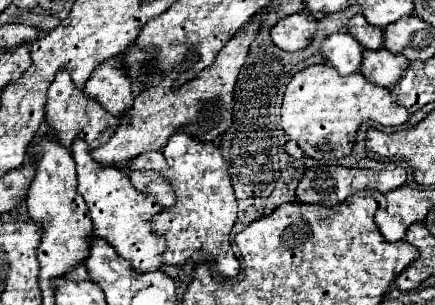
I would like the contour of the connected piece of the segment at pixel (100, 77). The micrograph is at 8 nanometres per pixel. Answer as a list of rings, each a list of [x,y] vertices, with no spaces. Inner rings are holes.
[[[113,56],[93,72],[93,76],[87,80],[85,94],[91,94],[91,98],[97,100],[113,116],[127,116],[133,96],[131,82],[123,72],[119,56]]]

